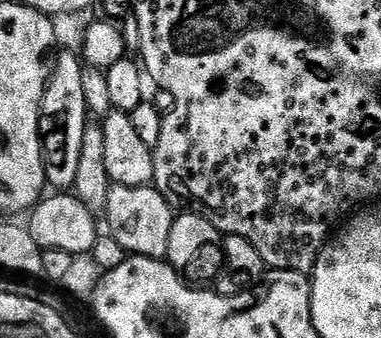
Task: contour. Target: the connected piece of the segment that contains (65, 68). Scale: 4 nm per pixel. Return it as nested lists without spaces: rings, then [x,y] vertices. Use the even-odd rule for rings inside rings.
[[[66,50],[55,62],[53,59],[52,69],[49,71],[46,83],[46,91],[42,97],[43,119],[40,133],[42,136],[42,162],[46,166],[66,166],[66,162],[70,162],[70,154],[74,154],[74,150],[81,150],[84,146],[84,130],[88,125],[84,86],[88,83],[88,78],[82,75],[82,70],[84,71],[83,59],[75,51],[74,54],[72,51]]]

